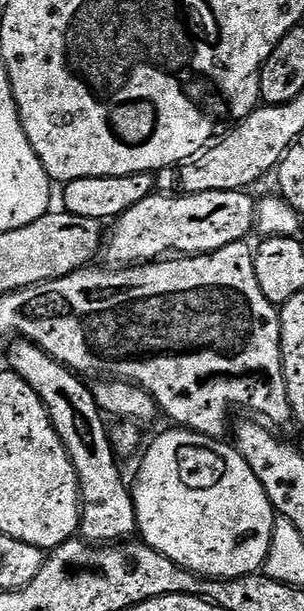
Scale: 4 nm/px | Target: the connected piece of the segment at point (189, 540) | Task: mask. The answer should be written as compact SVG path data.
M170 430L174 431L156 436L150 448L148 443L141 452L142 464L138 467L134 483L132 479L137 534L141 542L176 561L176 565L188 569L193 575L207 579L239 579L259 574L265 568L270 552L276 518L268 493L264 493L264 485L256 481L256 473L248 469L248 461L244 461L238 448L229 442L195 431Z

